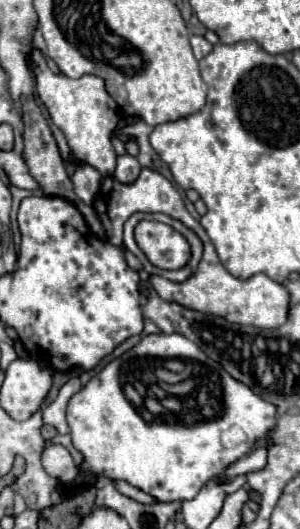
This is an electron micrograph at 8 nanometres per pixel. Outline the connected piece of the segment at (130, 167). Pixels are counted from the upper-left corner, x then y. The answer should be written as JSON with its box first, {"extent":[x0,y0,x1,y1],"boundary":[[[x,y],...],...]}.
{"extent":[113,154,141,184],"boundary":[[[127,154],[127,156],[117,158],[117,168],[115,168],[113,178],[119,180],[121,184],[133,184],[137,180],[139,172],[141,172],[141,164],[137,162],[137,158]]]}

